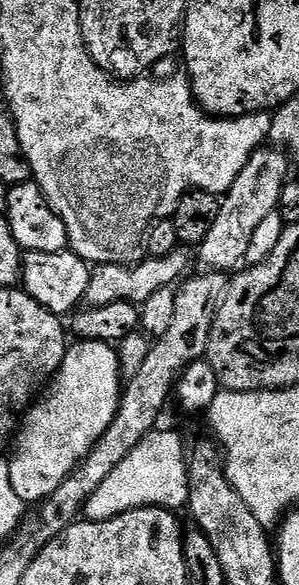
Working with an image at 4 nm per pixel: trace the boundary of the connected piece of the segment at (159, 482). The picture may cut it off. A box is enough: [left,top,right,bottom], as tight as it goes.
[82,431,188,523]

